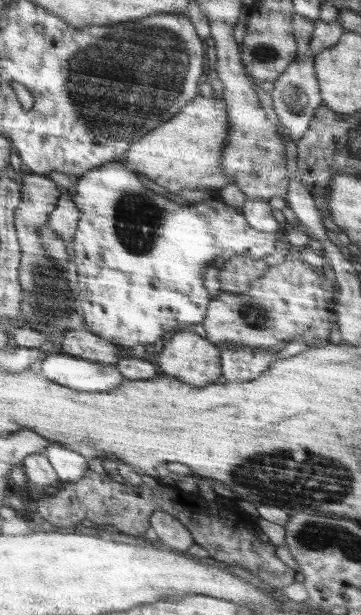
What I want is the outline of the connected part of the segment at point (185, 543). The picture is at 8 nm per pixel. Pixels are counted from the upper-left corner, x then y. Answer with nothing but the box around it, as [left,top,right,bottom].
[151,512,195,552]

